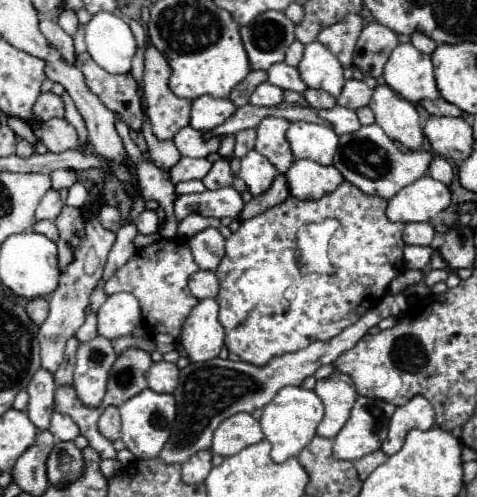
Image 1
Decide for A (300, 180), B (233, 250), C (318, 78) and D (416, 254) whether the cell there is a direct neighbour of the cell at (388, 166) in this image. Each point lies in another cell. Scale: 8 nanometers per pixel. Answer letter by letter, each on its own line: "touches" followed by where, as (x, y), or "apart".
A: touches (339, 170)
B: touches (365, 192)
C: apart
D: apart

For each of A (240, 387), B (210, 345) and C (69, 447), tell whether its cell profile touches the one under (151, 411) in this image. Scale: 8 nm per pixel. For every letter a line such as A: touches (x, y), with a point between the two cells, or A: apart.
A: touches (172, 425)
B: apart
C: apart

